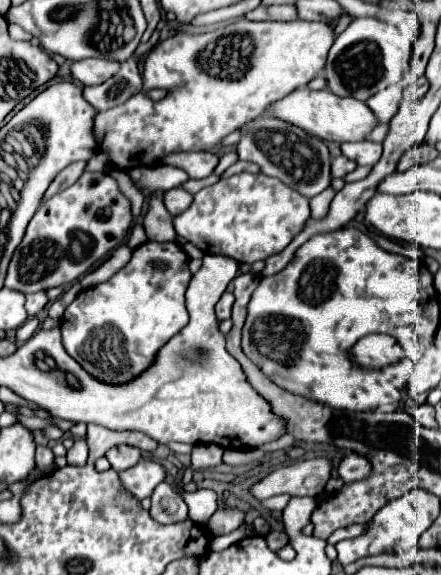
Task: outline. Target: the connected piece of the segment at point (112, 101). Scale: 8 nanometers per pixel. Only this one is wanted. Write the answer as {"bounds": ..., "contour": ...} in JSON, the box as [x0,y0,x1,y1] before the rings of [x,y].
{"bounds":[84,58,142,110],"contour":[[[134,58],[126,60],[120,70],[108,78],[104,84],[98,86],[86,86],[84,98],[96,108],[96,110],[108,110],[118,104],[124,104],[130,96],[138,94],[142,88],[142,76],[140,68]]]}

